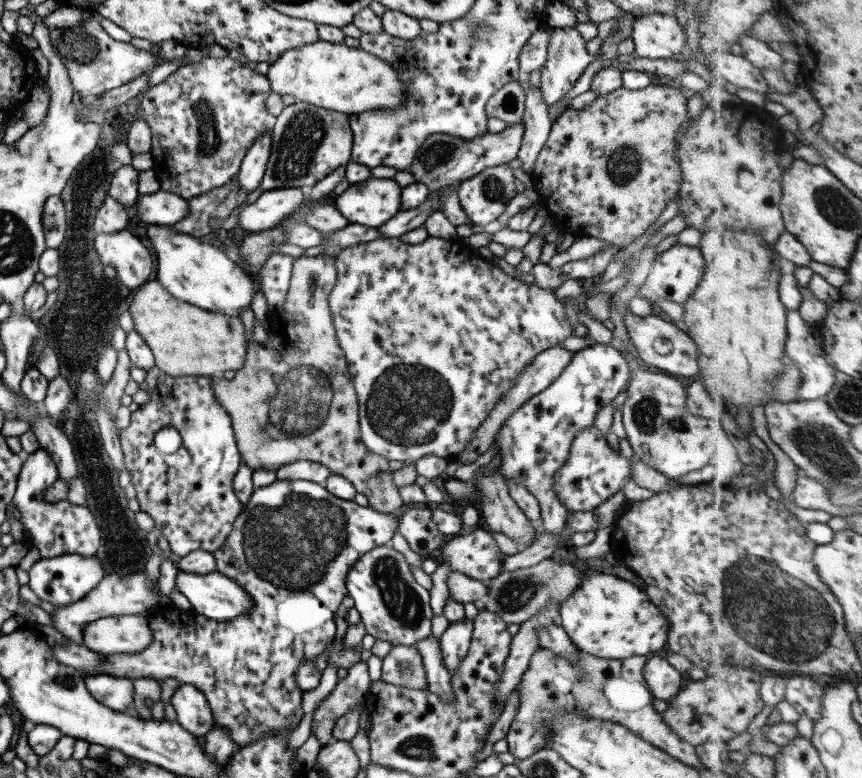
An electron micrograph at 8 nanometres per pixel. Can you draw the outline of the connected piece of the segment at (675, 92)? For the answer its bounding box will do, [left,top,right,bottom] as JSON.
[529,84,694,248]

